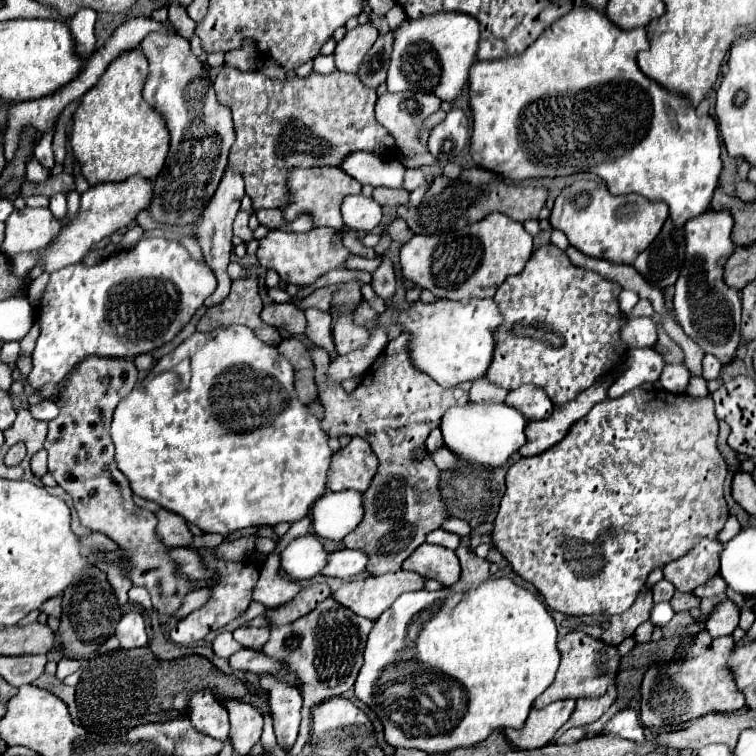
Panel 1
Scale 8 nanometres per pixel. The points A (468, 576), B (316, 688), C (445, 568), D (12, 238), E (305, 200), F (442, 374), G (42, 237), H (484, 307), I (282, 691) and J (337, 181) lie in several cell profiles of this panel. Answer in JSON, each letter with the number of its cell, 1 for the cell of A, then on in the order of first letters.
{"A":1,"B":2,"C":3,"D":4,"E":5,"F":6,"G":4,"H":6,"I":7,"J":5}

